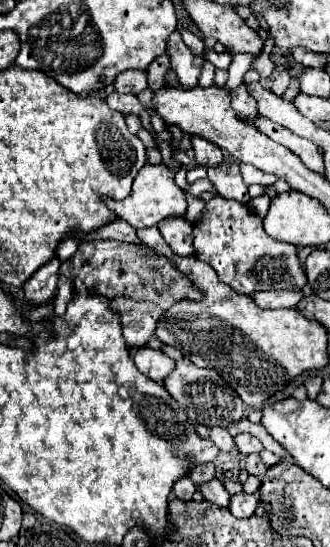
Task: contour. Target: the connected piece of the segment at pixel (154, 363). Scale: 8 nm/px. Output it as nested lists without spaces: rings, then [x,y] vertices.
[[[149,348],[135,350],[133,360],[135,360],[135,366],[139,368],[139,372],[143,372],[145,376],[149,376],[155,382],[161,382],[175,368],[175,364],[169,356],[165,356],[159,350],[149,350]]]

